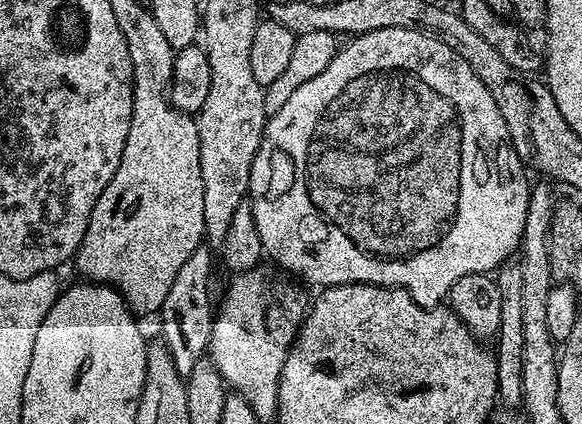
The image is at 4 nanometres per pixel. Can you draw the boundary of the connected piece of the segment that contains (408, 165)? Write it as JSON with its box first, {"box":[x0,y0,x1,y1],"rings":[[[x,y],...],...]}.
{"box":[248,29,532,308],"rings":[[[376,29],[372,33],[364,33],[354,37],[350,43],[339,49],[336,57],[332,57],[328,69],[324,69],[324,73],[320,73],[316,77],[312,77],[312,81],[300,85],[300,89],[296,89],[296,93],[292,93],[292,97],[288,97],[288,102],[277,113],[267,118],[266,128],[260,141],[260,149],[256,153],[256,161],[252,161],[248,202],[252,209],[252,217],[256,217],[256,229],[260,232],[263,252],[269,258],[271,255],[275,259],[271,260],[291,276],[305,281],[307,284],[318,283],[319,288],[335,287],[345,283],[371,283],[377,287],[404,287],[422,307],[431,308],[439,306],[449,296],[452,285],[456,285],[456,281],[460,281],[460,277],[464,277],[467,273],[480,273],[481,271],[497,272],[498,268],[513,256],[510,254],[513,251],[515,254],[519,250],[524,233],[524,217],[528,213],[528,201],[530,200],[530,188],[532,186],[531,180],[526,180],[526,175],[528,176],[527,168],[508,137],[508,125],[504,125],[504,117],[500,117],[500,109],[496,109],[496,101],[492,101],[492,93],[488,93],[488,89],[484,89],[484,81],[480,81],[480,77],[476,77],[476,73],[472,73],[472,65],[468,65],[468,61],[464,61],[464,57],[452,53],[452,49],[448,49],[448,45],[444,45],[444,41],[426,35],[423,31]]]}

